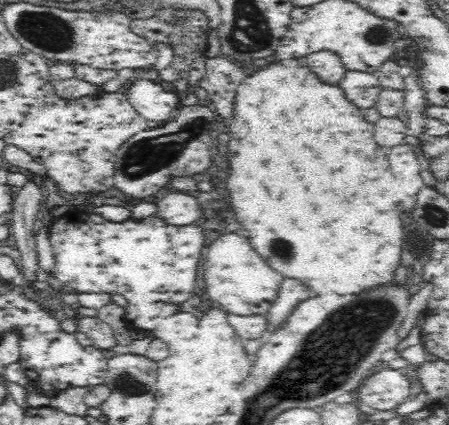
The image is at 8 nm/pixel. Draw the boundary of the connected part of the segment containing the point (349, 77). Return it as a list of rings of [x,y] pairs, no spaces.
[[[345,71],[344,76],[336,82],[348,102],[358,109],[371,108],[374,105],[374,98],[383,88],[378,85],[373,73],[362,71]]]

